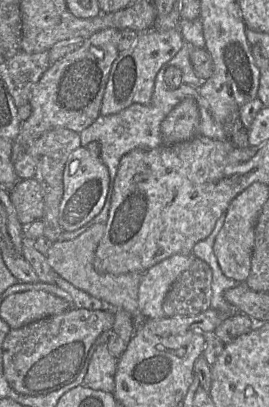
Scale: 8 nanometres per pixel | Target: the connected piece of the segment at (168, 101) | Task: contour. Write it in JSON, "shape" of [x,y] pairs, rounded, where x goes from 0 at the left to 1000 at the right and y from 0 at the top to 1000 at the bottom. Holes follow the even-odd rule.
{"shape":[[[740,44],[717,52],[673,47],[658,69],[669,74],[688,98],[688,108],[654,133],[654,138],[639,143],[628,152],[610,157],[587,177],[576,192],[576,211],[561,251],[554,256],[498,253],[435,280],[398,285],[372,283],[331,312],[294,327],[301,342],[301,361],[320,361],[335,349],[349,346],[372,354],[368,386],[405,420],[409,455],[394,479],[394,496],[375,521],[301,560],[264,570],[234,570],[219,582],[223,592],[271,590],[309,575],[316,568],[331,565],[349,553],[368,548],[394,548],[405,531],[413,486],[420,474],[420,447],[431,435],[446,391],[468,376],[483,373],[494,366],[513,364],[532,369],[561,369],[602,359],[602,334],[595,319],[599,302],[621,287],[621,283],[684,243],[717,241],[736,256],[743,280],[743,332],[796,344],[848,344],[836,324],[825,317],[825,307],[814,307],[792,292],[777,273],[777,258],[770,248],[740,231],[740,216],[755,206],[755,199],[747,199],[725,182],[703,143],[706,111],[725,118],[762,118],[751,54]],[[628,162],[651,162],[665,167],[677,177],[677,206],[647,221],[632,221],[610,199],[610,179]]]}

